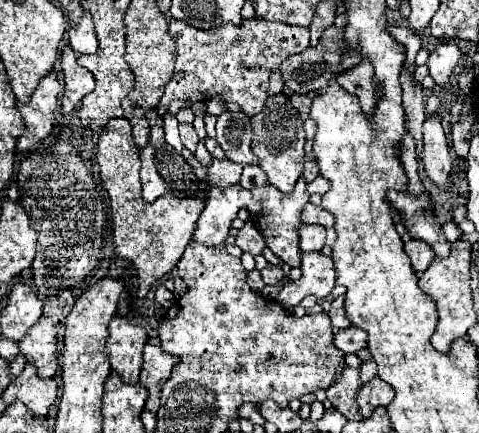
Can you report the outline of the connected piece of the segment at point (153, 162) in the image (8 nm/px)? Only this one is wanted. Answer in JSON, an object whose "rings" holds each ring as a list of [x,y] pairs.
{"rings":[[[148,110],[148,122],[150,122],[150,140],[148,144],[142,148],[140,158],[142,158],[142,168],[140,168],[140,178],[142,178],[142,198],[146,202],[154,202],[156,198],[164,196],[164,194],[180,194],[180,196],[192,196],[192,194],[200,194],[198,190],[198,180],[192,176],[190,180],[186,178],[190,170],[190,166],[180,158],[180,154],[166,144],[166,140],[162,138],[162,126],[154,124],[154,122],[162,122],[162,118],[156,114],[156,110]]]}

